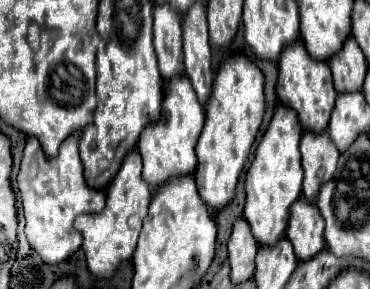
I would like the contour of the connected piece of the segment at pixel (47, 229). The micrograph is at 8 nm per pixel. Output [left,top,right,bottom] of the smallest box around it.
[18,136,106,264]

